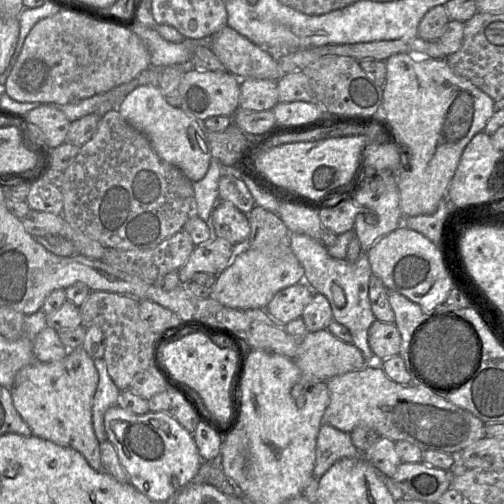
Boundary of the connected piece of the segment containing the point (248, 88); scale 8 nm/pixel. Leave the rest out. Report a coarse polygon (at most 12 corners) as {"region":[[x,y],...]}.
{"region":[[240,81],[239,109],[272,110],[277,81]]}

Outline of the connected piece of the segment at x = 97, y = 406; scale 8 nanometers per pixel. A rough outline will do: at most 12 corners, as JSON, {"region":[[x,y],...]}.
{"region":[[103,358],[94,359],[99,383],[92,420],[98,441],[108,441],[104,415],[118,404],[122,391]]}

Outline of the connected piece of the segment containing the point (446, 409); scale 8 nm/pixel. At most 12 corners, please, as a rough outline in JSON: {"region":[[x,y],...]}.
{"region":[[365,366],[329,379],[324,423],[458,454],[485,423]]}

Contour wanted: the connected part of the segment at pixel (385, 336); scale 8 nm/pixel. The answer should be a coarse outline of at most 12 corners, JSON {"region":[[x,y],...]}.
{"region":[[376,319],[368,329],[374,355],[387,359],[400,353],[395,323]]}

